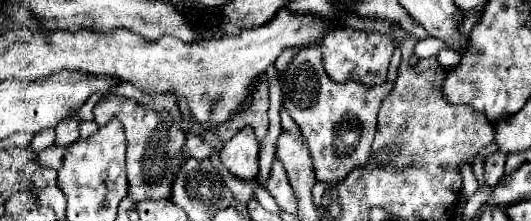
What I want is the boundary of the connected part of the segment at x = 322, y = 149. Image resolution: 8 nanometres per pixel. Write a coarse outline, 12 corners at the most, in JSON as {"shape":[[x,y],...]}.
{"shape":[[317,44],[281,72],[317,180],[367,162],[393,90],[325,74]]}

